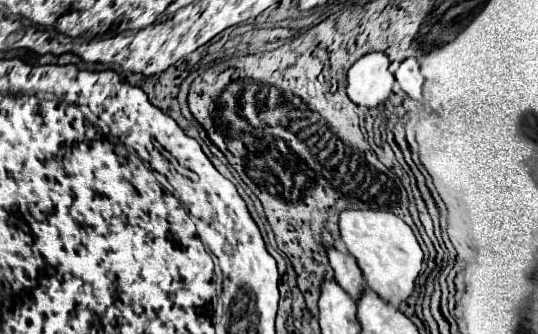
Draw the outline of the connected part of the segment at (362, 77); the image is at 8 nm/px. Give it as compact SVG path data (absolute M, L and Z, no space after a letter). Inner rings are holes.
M384 53L362 55L346 73L346 93L360 107L378 107L392 93L394 75L388 71L390 59Z

